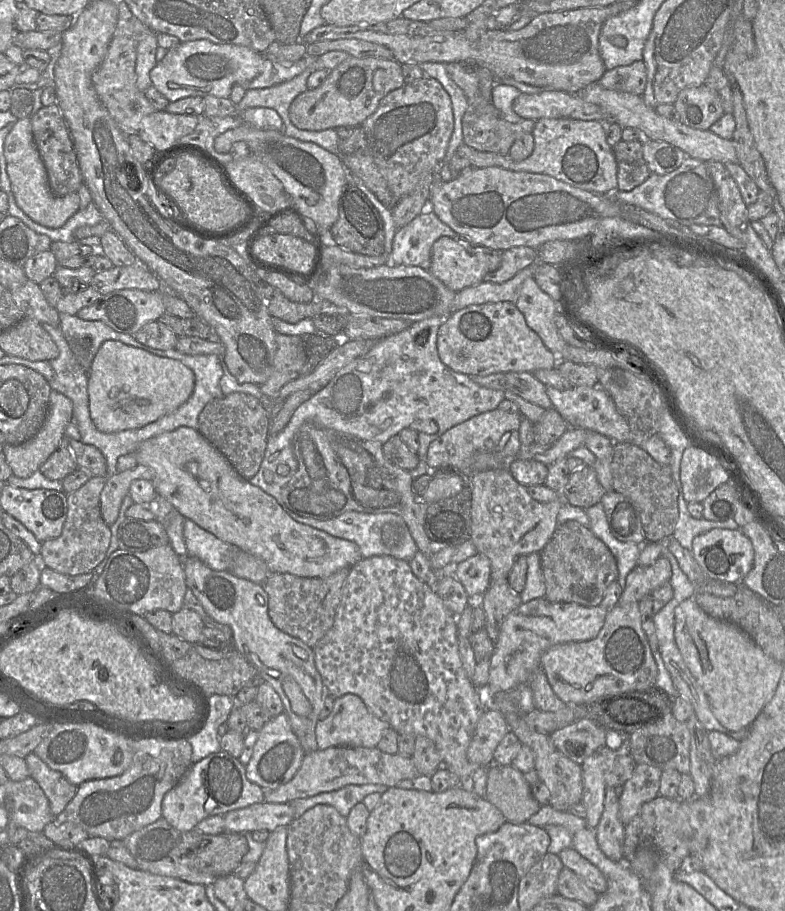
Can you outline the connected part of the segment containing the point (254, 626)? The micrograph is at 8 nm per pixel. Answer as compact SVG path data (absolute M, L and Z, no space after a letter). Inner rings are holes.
M193 556L182 559L187 587L192 590L205 611L214 620L231 628L233 647L257 669L263 681L269 683L277 692L284 712L289 716L292 730L300 740L306 754L318 750L316 724L327 693L315 665L313 649L273 624L268 614L268 594L260 583L239 578L230 571L213 570ZM286 676L294 678L309 700L312 711L308 716L299 716L292 710L282 687Z

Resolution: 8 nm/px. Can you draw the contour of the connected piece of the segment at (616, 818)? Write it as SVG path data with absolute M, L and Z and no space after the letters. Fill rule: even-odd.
M606 786L604 809L596 827L599 848L613 861L622 861L624 827L619 815L620 789Z

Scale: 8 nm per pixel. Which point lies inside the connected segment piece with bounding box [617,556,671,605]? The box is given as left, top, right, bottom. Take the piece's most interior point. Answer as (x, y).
(641, 581)

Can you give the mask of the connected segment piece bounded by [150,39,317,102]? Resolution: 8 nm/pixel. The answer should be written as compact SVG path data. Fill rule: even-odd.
M199 39L180 42L168 49L164 58L150 71L150 80L169 102L190 96L213 95L227 98L236 84L249 90L267 88L291 80L306 69L314 67L316 58L305 56L293 64L283 65L245 46L216 44L207 39Z

